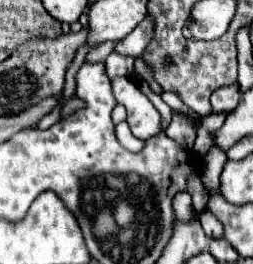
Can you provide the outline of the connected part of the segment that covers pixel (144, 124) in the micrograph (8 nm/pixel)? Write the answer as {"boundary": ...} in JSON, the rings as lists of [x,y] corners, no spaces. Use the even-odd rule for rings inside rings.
{"boundary":[[[118,77],[111,82],[114,97],[128,111],[128,123],[134,137],[146,141],[162,131],[162,117],[150,99],[136,87],[130,77]]]}

